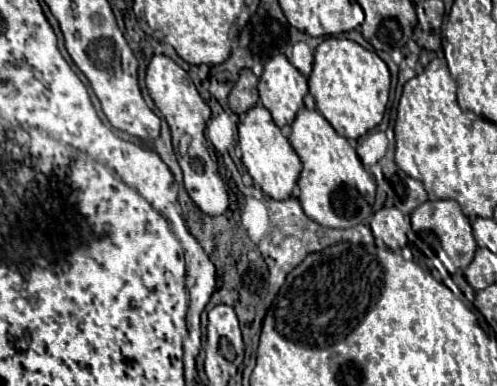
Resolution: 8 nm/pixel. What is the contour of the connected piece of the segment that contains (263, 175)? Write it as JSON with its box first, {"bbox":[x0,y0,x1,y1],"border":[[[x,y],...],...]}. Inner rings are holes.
{"bbox":[237,106,301,200],"border":[[[253,106],[249,108],[243,118],[239,120],[239,138],[237,144],[243,152],[243,164],[247,172],[253,176],[253,180],[259,184],[259,188],[271,196],[273,200],[285,200],[291,196],[299,172],[301,172],[301,160],[297,152],[291,148],[289,140],[281,134],[279,126],[273,124],[273,118],[269,116],[269,110],[263,106]]]}

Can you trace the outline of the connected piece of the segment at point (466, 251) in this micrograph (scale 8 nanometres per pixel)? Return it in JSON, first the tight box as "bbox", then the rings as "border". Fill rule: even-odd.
{"bbox":[408,200,477,279],"border":[[[429,200],[429,202],[423,202],[423,204],[417,206],[415,212],[411,214],[411,227],[413,231],[408,234],[409,242],[424,255],[437,255],[432,257],[432,263],[443,279],[447,278],[449,273],[454,274],[457,270],[465,269],[471,264],[471,260],[473,260],[473,256],[475,256],[475,250],[477,250],[477,244],[475,244],[475,238],[473,238],[471,224],[469,224],[467,216],[461,212],[461,208],[459,208],[459,204],[457,204],[455,200],[433,200],[433,202]],[[420,231],[433,232],[437,238],[441,240],[441,249],[436,249],[434,252],[416,234]]]}

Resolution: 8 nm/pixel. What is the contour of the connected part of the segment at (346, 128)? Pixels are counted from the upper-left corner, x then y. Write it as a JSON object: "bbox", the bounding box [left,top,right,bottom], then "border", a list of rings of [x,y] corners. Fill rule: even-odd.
{"bbox":[309,36,389,138],"border":[[[329,36],[315,50],[313,70],[311,70],[311,76],[309,76],[309,92],[315,98],[317,110],[329,120],[329,124],[341,136],[345,136],[345,138],[361,138],[363,134],[373,130],[383,120],[385,106],[387,106],[387,100],[389,100],[389,68],[375,52],[365,50],[357,42],[347,40],[347,38]]]}

